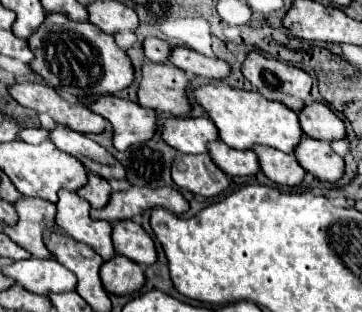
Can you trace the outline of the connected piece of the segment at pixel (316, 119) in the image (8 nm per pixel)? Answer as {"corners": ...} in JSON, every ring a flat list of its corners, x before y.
{"corners":[[311,102,303,106,299,112,299,124,303,134,315,140,333,142,345,136,345,124,323,102]]}

